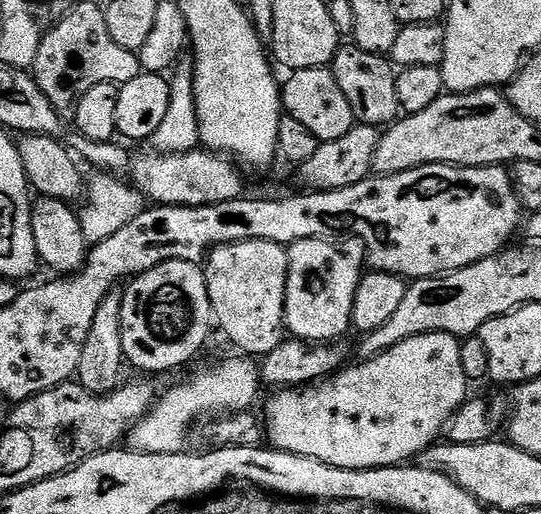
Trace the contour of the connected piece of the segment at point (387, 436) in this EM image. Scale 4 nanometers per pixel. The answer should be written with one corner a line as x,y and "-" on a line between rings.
441,331
415,335
373,359
353,362
318,383
272,393
264,407
262,427
269,439
267,442
275,450
317,459
331,467
351,471
399,467
423,455
441,438
446,421
469,398
468,387
470,380
462,373
457,336

